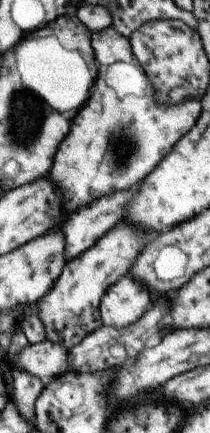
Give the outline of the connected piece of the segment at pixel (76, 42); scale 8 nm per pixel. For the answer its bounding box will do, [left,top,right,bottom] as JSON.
[27,16,99,77]

